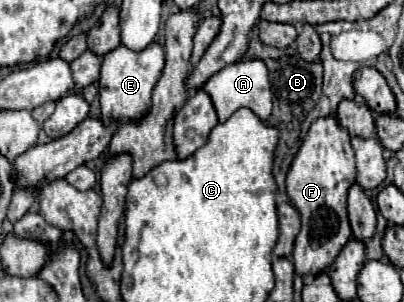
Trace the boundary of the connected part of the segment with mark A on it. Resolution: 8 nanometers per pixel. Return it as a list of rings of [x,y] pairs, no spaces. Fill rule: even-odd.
[[[262,59],[238,61],[238,63],[232,63],[232,65],[226,65],[224,69],[214,73],[204,83],[204,91],[212,97],[220,123],[226,121],[240,107],[252,109],[264,121],[270,117],[270,111],[272,111],[272,85],[270,85],[270,79],[268,79],[266,63]]]

